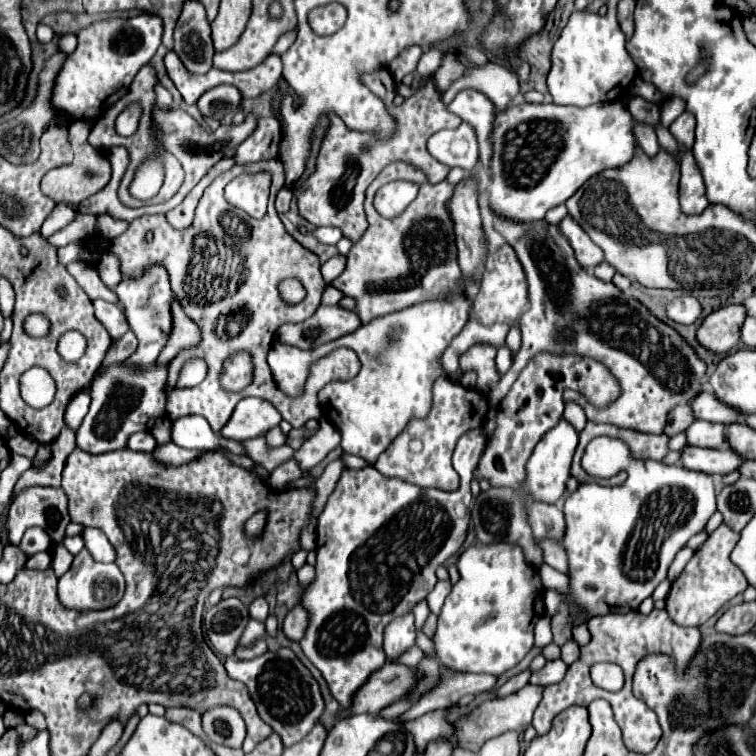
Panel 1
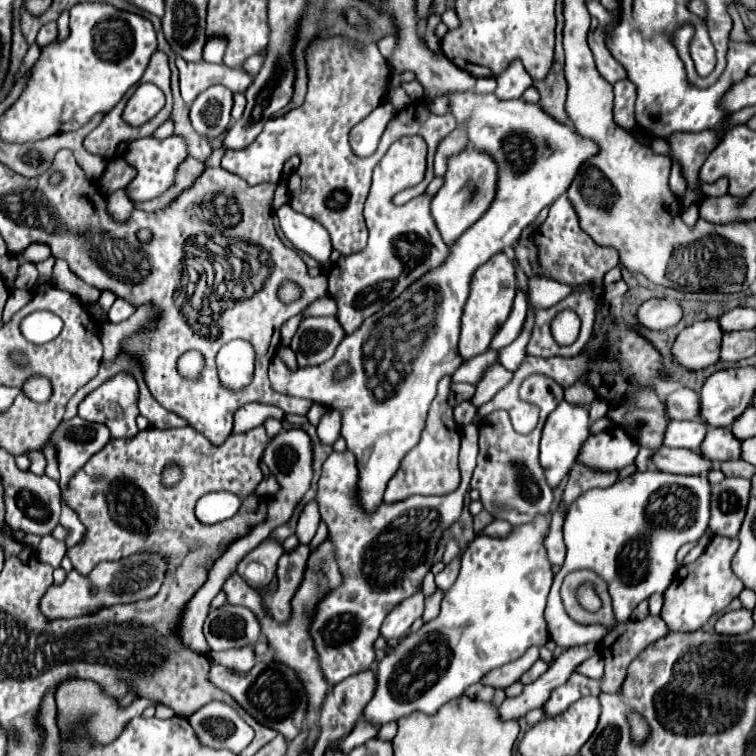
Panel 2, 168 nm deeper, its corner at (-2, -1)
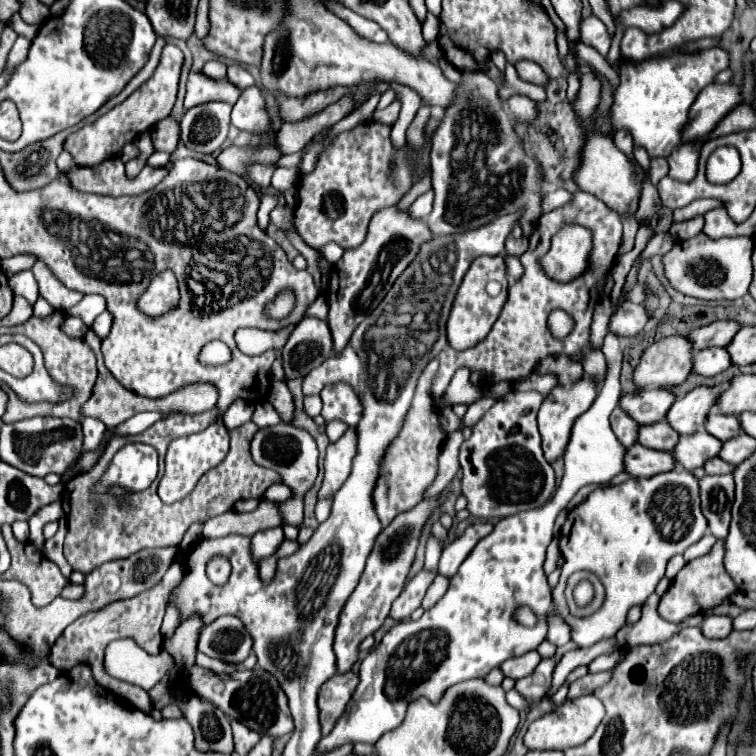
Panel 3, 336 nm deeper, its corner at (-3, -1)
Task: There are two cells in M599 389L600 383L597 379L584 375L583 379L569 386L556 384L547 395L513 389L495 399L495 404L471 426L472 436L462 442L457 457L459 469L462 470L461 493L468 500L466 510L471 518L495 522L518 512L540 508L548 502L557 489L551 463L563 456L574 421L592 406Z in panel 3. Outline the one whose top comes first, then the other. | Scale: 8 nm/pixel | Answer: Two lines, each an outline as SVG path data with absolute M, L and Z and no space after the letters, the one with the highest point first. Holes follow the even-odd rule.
M584 375L583 379L578 380L575 384L569 384L569 386L556 384L552 392L545 395L542 405L537 409L536 421L541 436L541 448L548 462L553 463L557 458L563 456L574 421L592 406L599 389L600 383L597 379Z
M510 390L477 420L472 436L460 445L462 496L468 500L471 518L499 521L518 512L544 506L556 491L555 472L544 457L536 415L545 395L535 391Z

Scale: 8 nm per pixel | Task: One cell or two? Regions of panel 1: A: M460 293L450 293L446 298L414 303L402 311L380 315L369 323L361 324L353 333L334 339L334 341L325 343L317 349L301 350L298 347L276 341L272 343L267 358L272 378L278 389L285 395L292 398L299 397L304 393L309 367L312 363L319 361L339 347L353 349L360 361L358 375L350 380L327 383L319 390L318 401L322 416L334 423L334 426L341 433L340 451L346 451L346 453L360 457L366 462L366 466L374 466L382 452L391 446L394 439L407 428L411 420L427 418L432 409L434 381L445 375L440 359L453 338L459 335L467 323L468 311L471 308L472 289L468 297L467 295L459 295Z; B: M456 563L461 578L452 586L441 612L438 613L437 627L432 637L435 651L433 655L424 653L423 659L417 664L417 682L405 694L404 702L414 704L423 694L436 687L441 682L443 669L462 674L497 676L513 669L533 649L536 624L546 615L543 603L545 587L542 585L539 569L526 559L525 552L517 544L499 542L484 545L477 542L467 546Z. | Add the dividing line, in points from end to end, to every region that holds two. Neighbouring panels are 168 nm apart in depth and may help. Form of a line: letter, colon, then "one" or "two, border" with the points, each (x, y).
A: one
B: one

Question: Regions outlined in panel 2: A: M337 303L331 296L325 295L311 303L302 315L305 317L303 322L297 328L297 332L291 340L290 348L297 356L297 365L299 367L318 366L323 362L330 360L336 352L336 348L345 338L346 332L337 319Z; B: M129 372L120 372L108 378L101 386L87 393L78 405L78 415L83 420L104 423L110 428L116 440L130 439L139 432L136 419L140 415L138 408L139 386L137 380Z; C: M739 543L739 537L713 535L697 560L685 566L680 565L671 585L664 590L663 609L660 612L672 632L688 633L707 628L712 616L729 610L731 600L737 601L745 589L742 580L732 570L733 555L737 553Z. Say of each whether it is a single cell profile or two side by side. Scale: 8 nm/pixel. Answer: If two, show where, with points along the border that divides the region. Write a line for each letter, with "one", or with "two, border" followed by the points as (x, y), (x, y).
A: two, border (335, 315), (312, 314), (305, 317)
B: one
C: one

